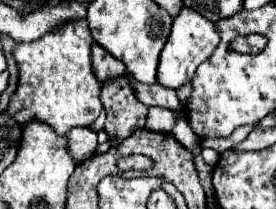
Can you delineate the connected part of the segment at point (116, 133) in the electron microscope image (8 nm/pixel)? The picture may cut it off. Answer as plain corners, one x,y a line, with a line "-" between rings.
125,77
115,79
115,83
107,83
107,87
101,89
101,101
107,111
103,129
109,141
113,141
115,145
125,141
135,129
145,127
147,105
143,105
133,95

